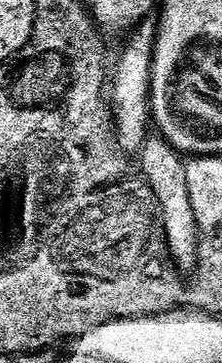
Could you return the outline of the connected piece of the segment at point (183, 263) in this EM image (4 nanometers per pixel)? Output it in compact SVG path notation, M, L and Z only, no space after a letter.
M150 136L142 145L140 157L140 173L158 201L162 227L174 265L183 272L193 271L198 265L200 227L196 220L196 212L192 212L192 196L188 196L188 172L183 155L174 150L165 138Z

